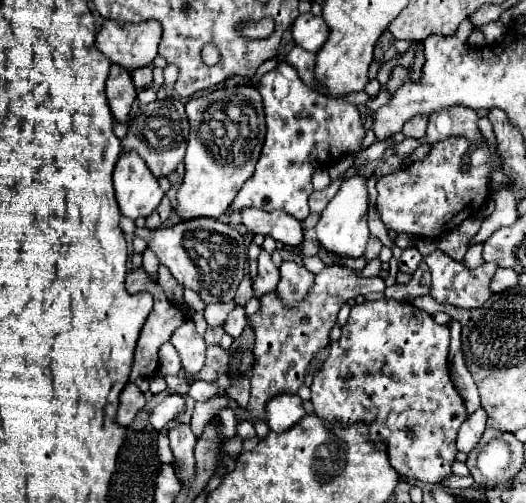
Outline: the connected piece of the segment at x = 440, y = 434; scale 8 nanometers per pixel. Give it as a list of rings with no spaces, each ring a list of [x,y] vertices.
[[[376,299],[376,301],[364,301],[360,305],[354,305],[350,311],[348,321],[342,327],[342,335],[338,341],[334,341],[330,345],[330,355],[324,361],[322,369],[314,375],[312,381],[312,405],[314,405],[314,413],[318,409],[318,419],[324,421],[326,429],[332,429],[334,423],[340,423],[342,427],[352,425],[352,423],[364,423],[368,427],[368,439],[370,441],[384,441],[386,443],[386,451],[388,451],[388,461],[390,465],[398,471],[400,477],[404,479],[416,479],[422,483],[440,483],[444,477],[452,475],[450,467],[454,463],[454,455],[456,455],[456,435],[458,435],[458,427],[462,425],[462,421],[466,421],[466,407],[464,401],[460,397],[460,393],[456,391],[456,387],[450,381],[450,373],[448,373],[448,343],[450,343],[450,331],[446,325],[438,325],[432,315],[428,315],[426,311],[414,307],[412,303],[406,301],[394,301],[394,299]]]

